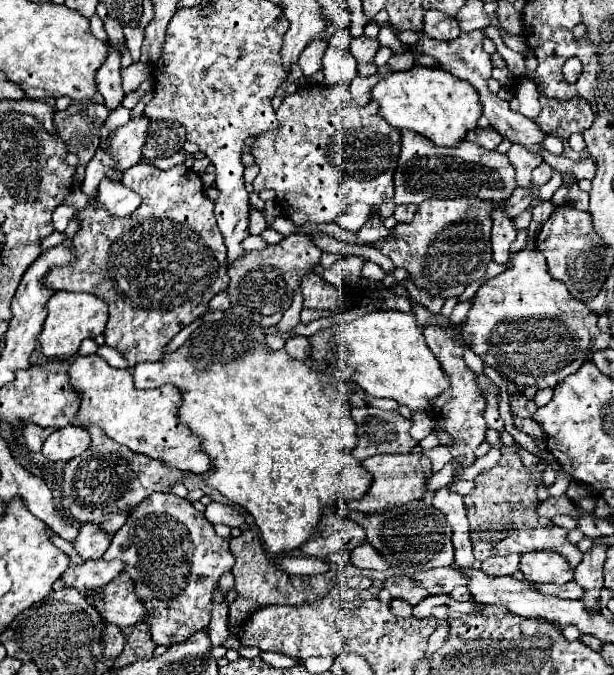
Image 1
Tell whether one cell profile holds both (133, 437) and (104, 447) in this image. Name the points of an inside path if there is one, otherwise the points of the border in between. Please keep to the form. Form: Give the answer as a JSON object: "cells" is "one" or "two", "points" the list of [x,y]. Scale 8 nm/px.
{"cells":"two","points":[[86,428],[97,426],[114,442],[123,444],[130,448],[130,450],[145,454],[150,458],[163,460],[164,463]]}

